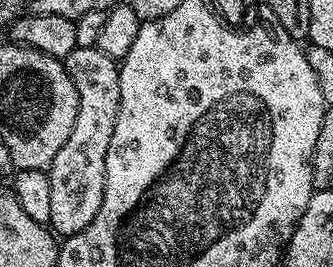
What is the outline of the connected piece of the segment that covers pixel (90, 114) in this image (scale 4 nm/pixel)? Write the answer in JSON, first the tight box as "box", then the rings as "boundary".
{"box":[46,46,120,235],"boundary":[[[96,46],[74,48],[63,58],[64,67],[78,92],[78,116],[74,128],[46,173],[50,180],[50,220],[47,225],[57,235],[77,234],[98,216],[106,184],[106,152],[118,120],[120,103],[120,68],[117,59],[106,56]]]}

